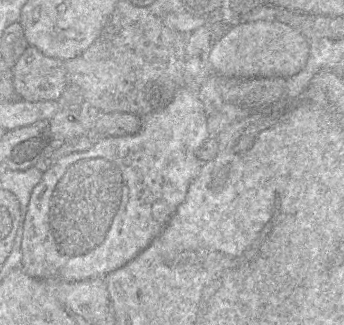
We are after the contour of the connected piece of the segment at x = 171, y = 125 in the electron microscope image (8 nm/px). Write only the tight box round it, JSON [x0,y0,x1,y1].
[20,87,209,282]

